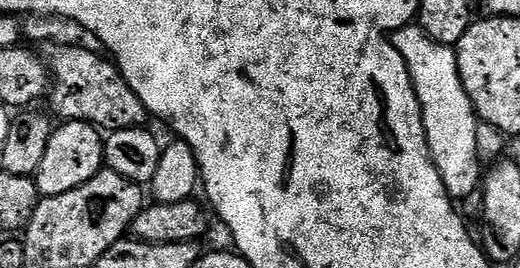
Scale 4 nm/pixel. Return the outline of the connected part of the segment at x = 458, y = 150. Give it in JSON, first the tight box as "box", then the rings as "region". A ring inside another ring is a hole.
{"box":[390,25,484,216],"region":[[[418,25],[399,27],[392,32],[390,41],[394,49],[398,49],[402,61],[406,61],[406,69],[410,73],[414,93],[422,109],[432,160],[442,177],[442,185],[446,185],[453,200],[464,199],[462,211],[465,216],[479,216],[484,210],[484,193],[478,189],[482,183],[482,166],[478,159],[475,137],[478,120],[458,73],[455,50],[446,45],[438,45],[438,41],[426,37],[426,33]]]}

